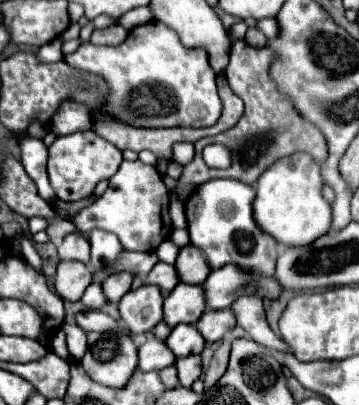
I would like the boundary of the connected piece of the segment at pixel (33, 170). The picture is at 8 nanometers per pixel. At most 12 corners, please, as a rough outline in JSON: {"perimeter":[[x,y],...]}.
{"perimeter":[[39,138],[19,142],[21,164],[41,198],[53,202],[47,146]]}

